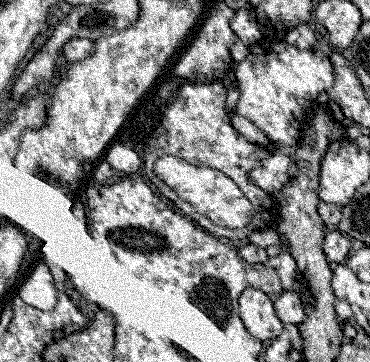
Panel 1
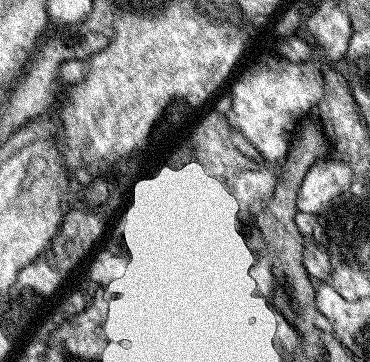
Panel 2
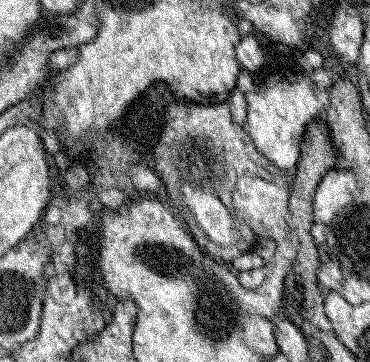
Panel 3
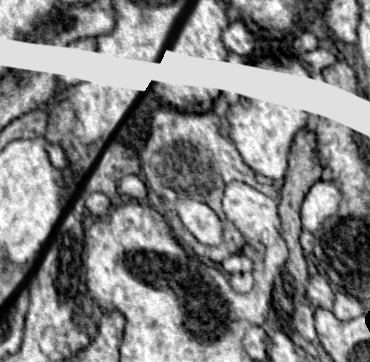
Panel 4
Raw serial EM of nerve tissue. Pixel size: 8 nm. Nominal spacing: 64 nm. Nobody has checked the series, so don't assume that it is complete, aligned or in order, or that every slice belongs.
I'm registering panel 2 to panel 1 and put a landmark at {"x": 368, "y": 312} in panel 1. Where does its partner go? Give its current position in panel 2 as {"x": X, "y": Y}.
{"x": 355, "y": 333}

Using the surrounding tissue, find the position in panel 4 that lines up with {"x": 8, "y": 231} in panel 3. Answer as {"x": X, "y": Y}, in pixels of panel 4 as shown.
{"x": 16, "y": 250}

